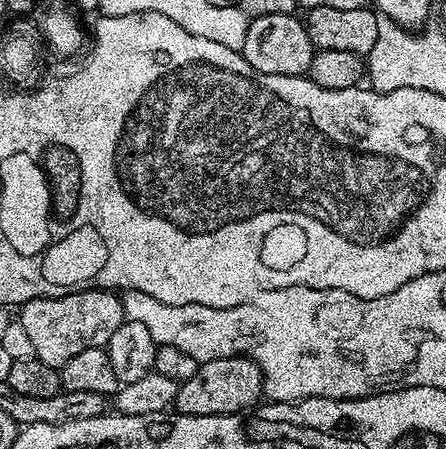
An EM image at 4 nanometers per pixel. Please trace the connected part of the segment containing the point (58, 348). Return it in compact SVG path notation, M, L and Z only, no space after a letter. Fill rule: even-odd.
M93 289L65 295L38 297L26 301L19 308L18 322L30 336L36 358L46 365L59 368L77 353L95 347L107 348L110 337L124 323L124 300L115 290Z

